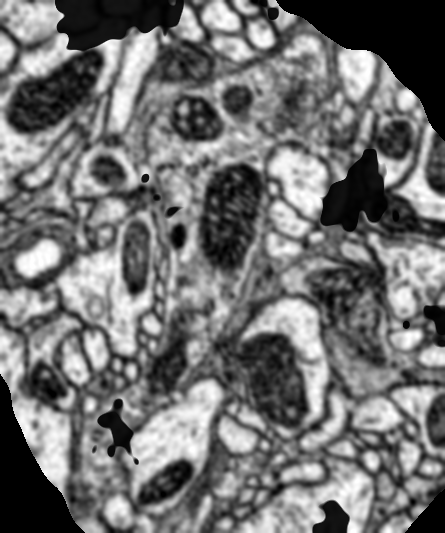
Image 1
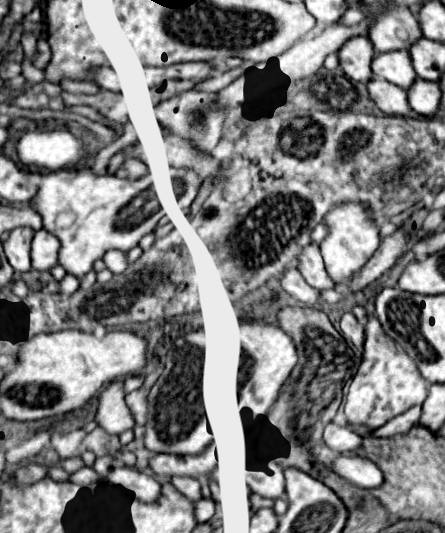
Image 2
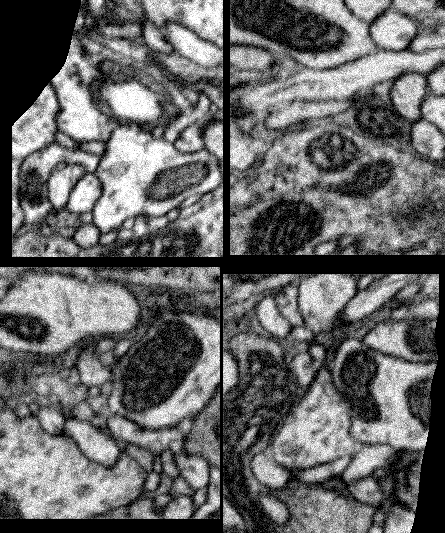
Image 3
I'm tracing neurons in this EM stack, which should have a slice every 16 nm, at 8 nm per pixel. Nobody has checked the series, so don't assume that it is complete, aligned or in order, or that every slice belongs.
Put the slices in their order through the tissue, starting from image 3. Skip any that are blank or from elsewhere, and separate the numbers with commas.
3, 2, 1

